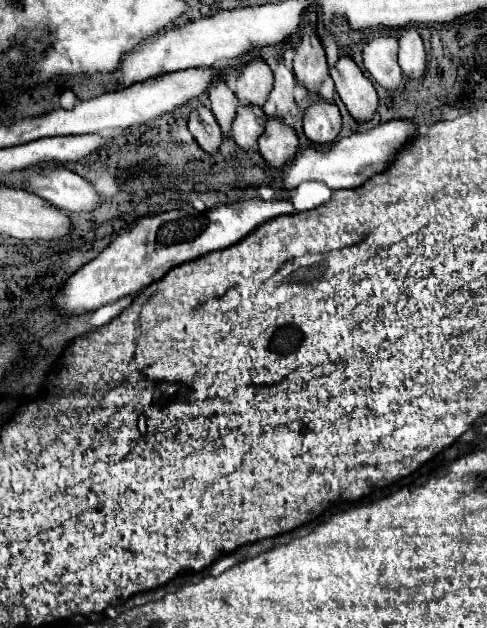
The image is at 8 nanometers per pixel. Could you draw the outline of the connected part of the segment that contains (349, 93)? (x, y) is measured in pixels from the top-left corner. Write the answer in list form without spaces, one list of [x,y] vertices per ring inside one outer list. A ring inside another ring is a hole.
[[[342,55],[338,59],[336,67],[330,69],[330,75],[350,115],[356,121],[368,121],[378,107],[378,95],[374,83],[360,71],[360,67],[348,55]]]

